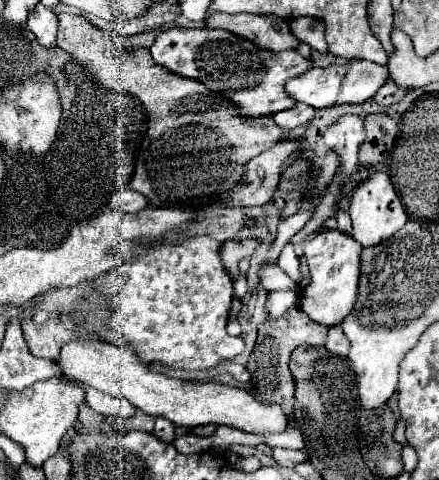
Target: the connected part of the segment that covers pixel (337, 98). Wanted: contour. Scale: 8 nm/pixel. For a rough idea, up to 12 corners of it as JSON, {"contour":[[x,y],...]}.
{"contour":[[348,61],[286,81],[288,97],[314,109],[364,103],[388,67]]}

